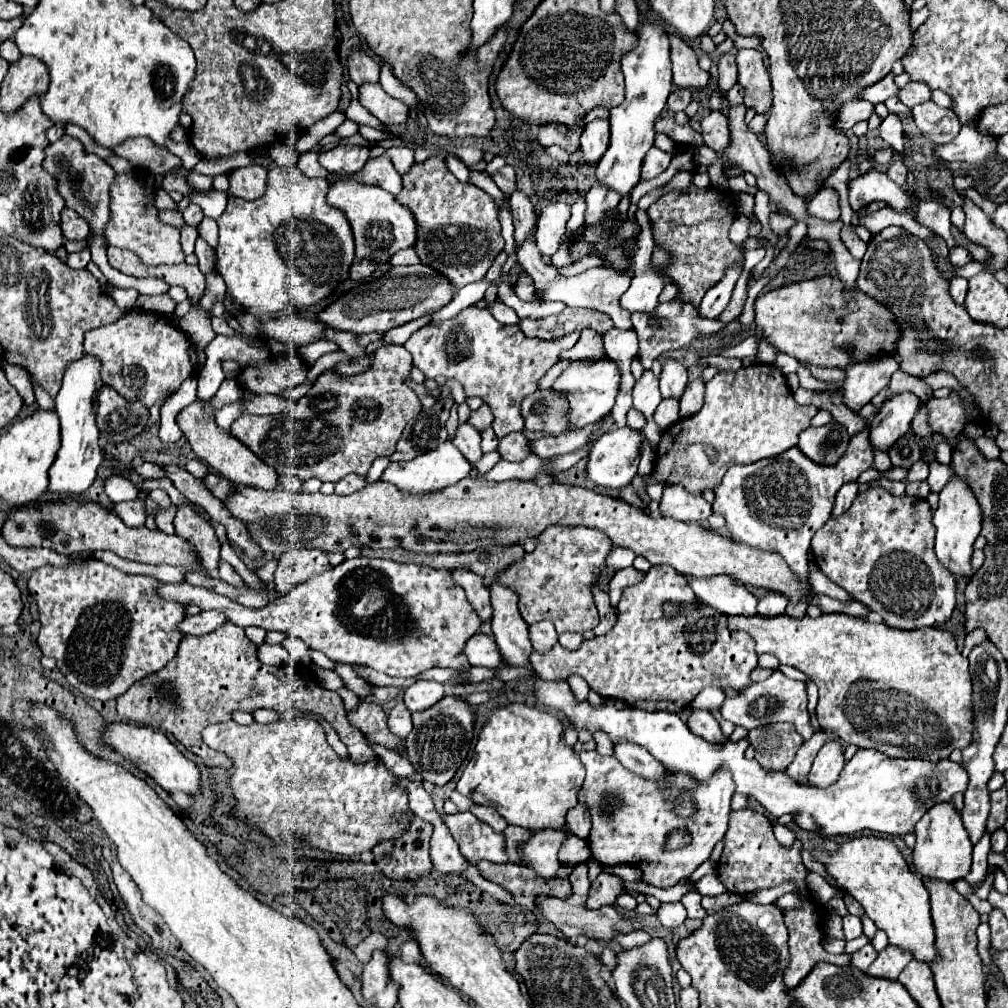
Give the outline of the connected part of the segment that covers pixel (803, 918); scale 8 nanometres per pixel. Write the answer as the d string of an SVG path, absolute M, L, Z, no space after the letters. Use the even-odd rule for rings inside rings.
M803 902L803 908L801 910L787 910L785 912L785 924L789 928L789 952L791 952L791 960L789 960L789 968L785 970L785 986L787 988L797 988L803 978L813 970L813 966L817 962L829 962L829 964L835 964L835 966L849 966L849 960L851 956L847 954L841 954L841 956L833 956L829 954L821 940L823 940L823 930L821 930L821 924L823 924L823 918L821 918L821 908L819 912L811 906L811 902Z

